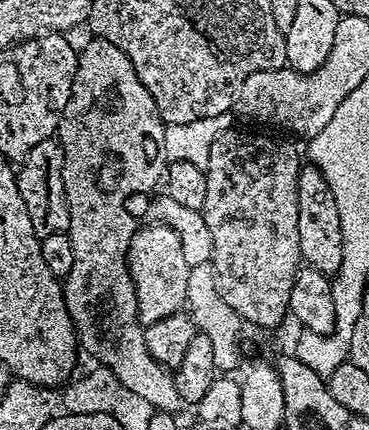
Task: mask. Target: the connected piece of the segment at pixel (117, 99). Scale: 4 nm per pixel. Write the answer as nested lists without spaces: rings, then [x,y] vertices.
[[[101,38],[91,39],[91,44],[84,47],[78,54],[78,69],[76,70],[76,78],[72,86],[72,98],[68,102],[68,106],[64,110],[62,120],[58,123],[57,139],[60,141],[64,150],[64,190],[66,191],[66,201],[70,207],[70,230],[69,237],[72,242],[72,270],[64,277],[64,291],[66,293],[66,309],[72,318],[76,331],[80,337],[81,347],[90,356],[95,356],[99,365],[110,368],[124,386],[128,386],[133,393],[140,394],[151,406],[159,412],[171,412],[173,414],[180,413],[184,408],[184,401],[180,398],[180,390],[176,390],[176,382],[174,381],[174,372],[154,360],[148,352],[148,346],[145,342],[145,334],[143,332],[144,325],[138,319],[138,299],[136,298],[136,290],[134,283],[130,277],[130,268],[126,264],[126,255],[130,249],[130,243],[135,232],[138,231],[139,221],[134,221],[134,216],[125,208],[126,199],[134,196],[137,192],[153,193],[154,187],[163,183],[164,177],[168,172],[168,157],[165,150],[165,130],[167,125],[162,123],[162,116],[158,112],[156,102],[152,98],[152,94],[144,86],[144,82],[140,80],[132,62],[124,54],[124,50],[120,50],[111,40]]]

